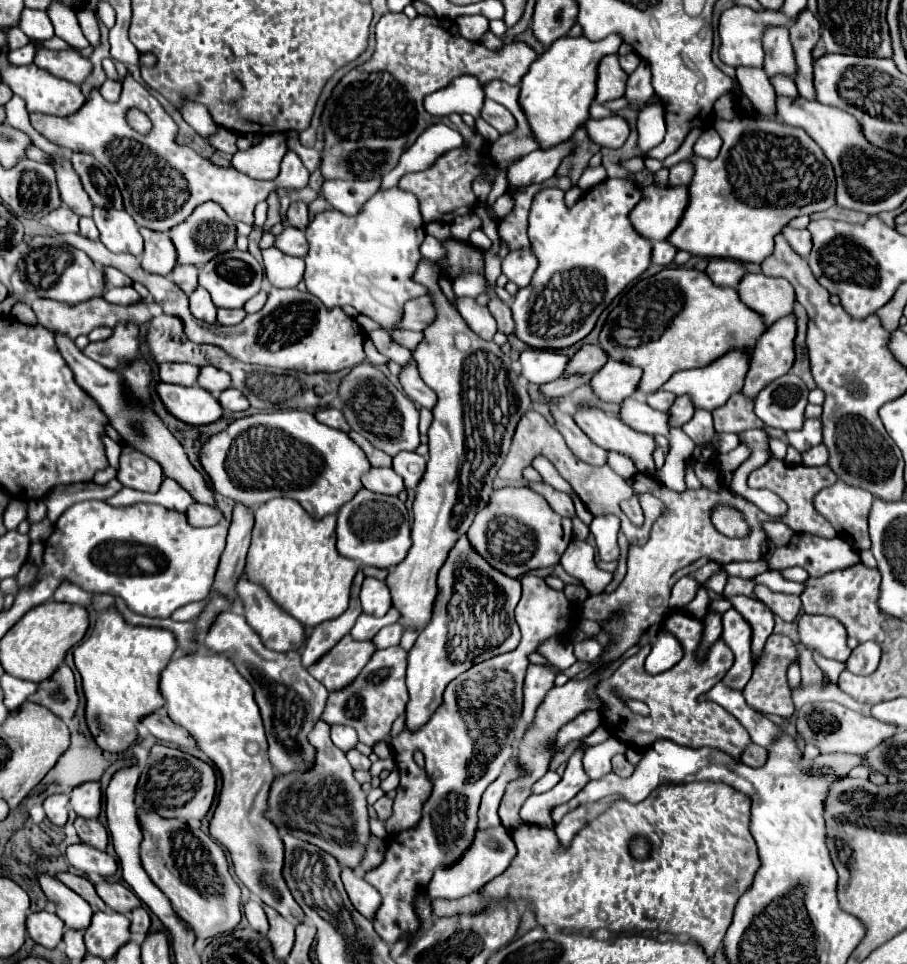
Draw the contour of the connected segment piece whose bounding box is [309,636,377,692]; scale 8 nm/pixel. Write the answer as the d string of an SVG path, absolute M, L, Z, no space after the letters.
M345 636L331 652L327 652L319 662L315 662L309 672L329 690L341 690L357 678L357 674L371 660L377 650L371 642L357 642L351 636Z

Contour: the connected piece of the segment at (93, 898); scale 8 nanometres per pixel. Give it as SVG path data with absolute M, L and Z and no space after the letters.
M59 872L57 878L59 878L65 886L69 886L71 890L75 890L79 896L83 896L93 910L105 910L105 908L107 908L107 904L97 896L93 882L87 880L85 876L77 876L77 874L71 874L71 872Z

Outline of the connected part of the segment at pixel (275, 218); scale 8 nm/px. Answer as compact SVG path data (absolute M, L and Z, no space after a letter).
M273 192L273 194L269 194L269 198L267 198L267 204L269 204L269 218L267 218L267 222L265 222L265 232L269 230L269 226L273 226L273 224L277 224L277 222L281 222L281 216L279 216L279 200L277 200L277 194Z

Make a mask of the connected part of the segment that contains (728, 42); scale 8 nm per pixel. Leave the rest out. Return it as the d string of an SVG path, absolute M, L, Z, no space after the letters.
M733 6L721 14L719 20L719 36L721 36L721 48L719 58L729 66L763 66L763 48L761 48L761 34L765 26L789 26L791 20L779 14L777 10L765 10L755 12L747 6Z

